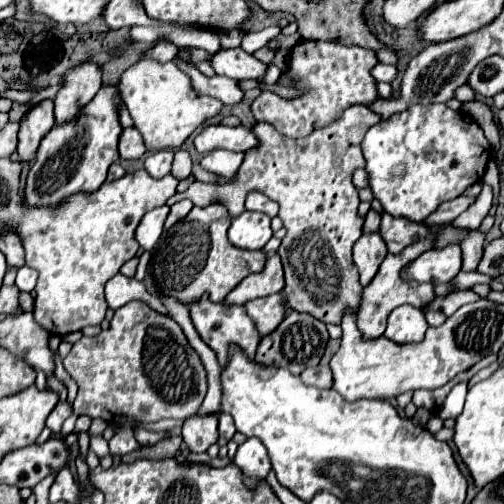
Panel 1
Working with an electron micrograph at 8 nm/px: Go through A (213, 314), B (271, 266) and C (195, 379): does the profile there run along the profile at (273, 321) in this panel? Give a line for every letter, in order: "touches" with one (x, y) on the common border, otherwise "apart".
A: touches (254, 324)
B: touches (260, 297)
C: apart

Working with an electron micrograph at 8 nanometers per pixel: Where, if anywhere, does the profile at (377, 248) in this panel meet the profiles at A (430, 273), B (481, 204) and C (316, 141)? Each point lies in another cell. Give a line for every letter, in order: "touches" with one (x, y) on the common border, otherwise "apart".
A: apart
B: apart
C: touches (354, 262)

